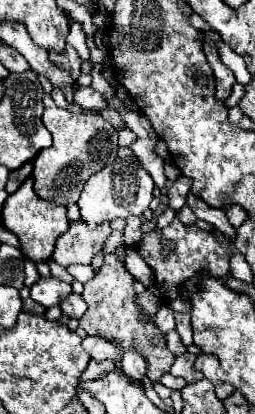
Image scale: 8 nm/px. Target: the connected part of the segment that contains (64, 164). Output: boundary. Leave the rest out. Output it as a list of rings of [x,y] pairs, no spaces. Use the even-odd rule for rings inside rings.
[[[44,95],[44,127],[52,135],[52,147],[42,149],[34,159],[34,191],[44,201],[54,201],[56,205],[68,207],[78,201],[80,191],[90,175],[98,173],[106,165],[116,161],[118,153],[118,131],[102,119],[98,113],[74,115],[68,109],[56,107],[50,95]]]

